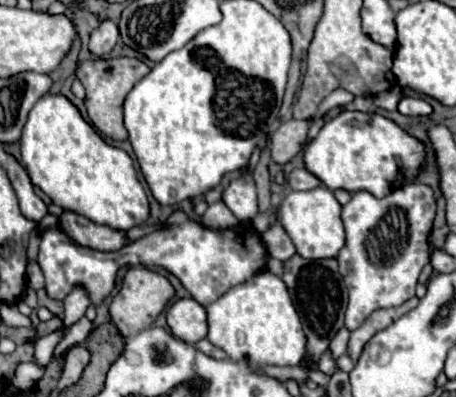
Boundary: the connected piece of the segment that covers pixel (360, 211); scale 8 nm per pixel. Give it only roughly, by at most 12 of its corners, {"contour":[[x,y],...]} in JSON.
{"contour":[[434,191],[352,193],[338,253],[346,327],[414,297]]}

